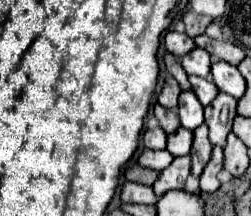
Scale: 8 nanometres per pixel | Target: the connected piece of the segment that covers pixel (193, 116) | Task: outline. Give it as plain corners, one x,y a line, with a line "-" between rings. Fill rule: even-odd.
182,92
178,102
178,116
184,128
196,130
204,122
204,108
194,92

